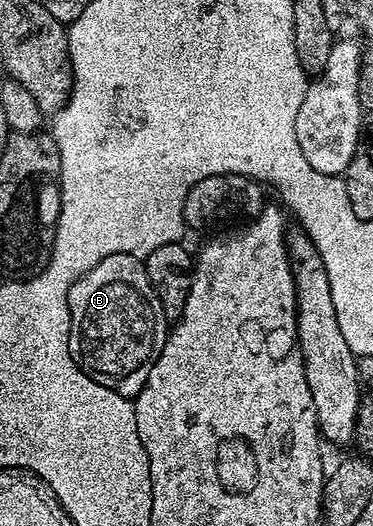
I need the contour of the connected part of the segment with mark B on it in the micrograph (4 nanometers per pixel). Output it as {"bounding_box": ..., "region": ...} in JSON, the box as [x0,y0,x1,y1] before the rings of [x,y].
{"bounding_box":[67,252,169,398],"region":[[[127,252],[101,258],[101,262],[93,266],[93,270],[78,276],[73,282],[73,286],[67,291],[67,305],[71,315],[69,350],[73,362],[77,362],[79,369],[93,382],[101,382],[101,386],[109,386],[109,390],[128,398],[138,396],[149,378],[149,370],[153,370],[165,346],[169,331],[169,322],[149,282],[144,261],[140,257],[130,256]]]}

